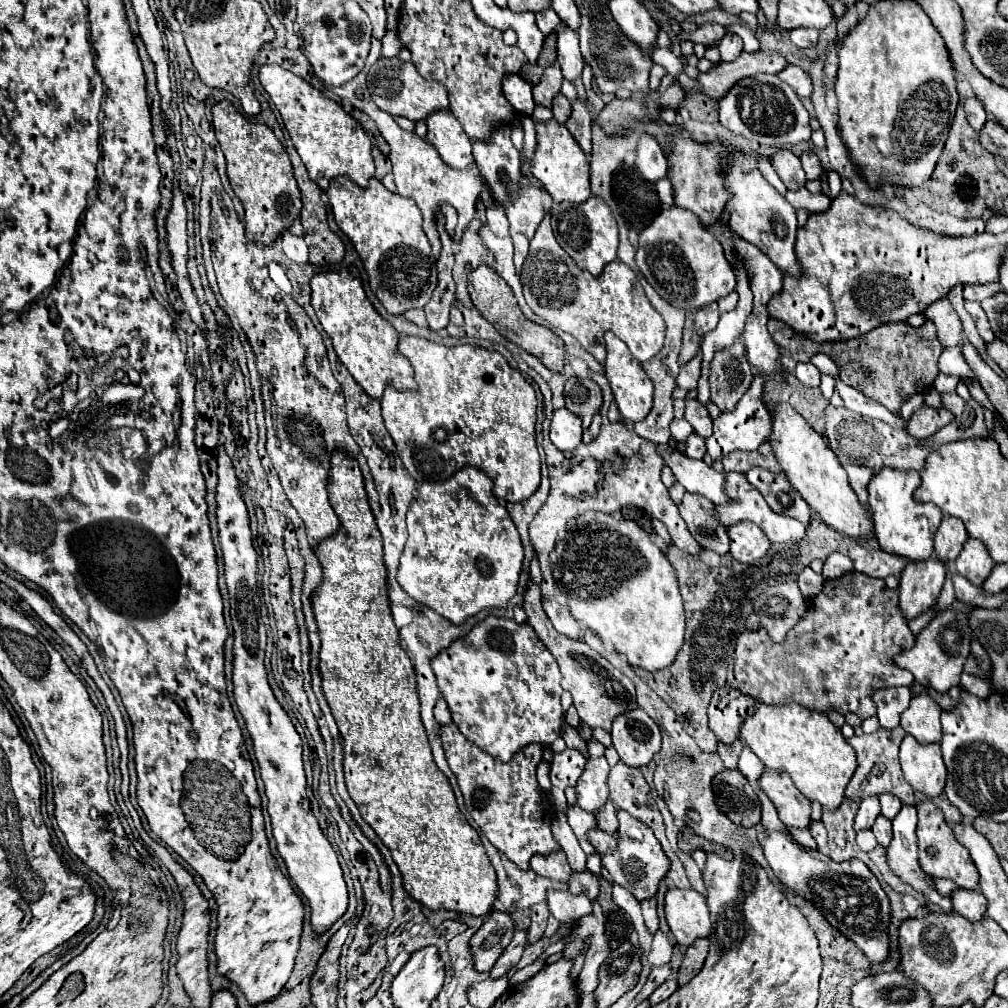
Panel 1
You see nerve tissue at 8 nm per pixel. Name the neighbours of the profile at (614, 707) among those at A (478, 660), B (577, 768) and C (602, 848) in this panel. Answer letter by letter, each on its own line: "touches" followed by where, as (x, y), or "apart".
A: touches (549, 653)
B: apart
C: apart

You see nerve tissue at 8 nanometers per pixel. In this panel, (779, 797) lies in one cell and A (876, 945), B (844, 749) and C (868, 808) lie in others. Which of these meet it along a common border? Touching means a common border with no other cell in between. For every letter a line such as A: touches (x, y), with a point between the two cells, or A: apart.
A: touches (776, 810)
B: touches (792, 782)
C: apart

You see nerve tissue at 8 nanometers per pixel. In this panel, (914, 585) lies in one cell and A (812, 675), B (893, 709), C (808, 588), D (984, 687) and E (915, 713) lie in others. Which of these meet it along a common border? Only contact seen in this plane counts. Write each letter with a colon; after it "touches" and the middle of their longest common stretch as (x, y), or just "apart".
A: touches (898, 605)
B: apart
C: apart
D: apart
E: apart

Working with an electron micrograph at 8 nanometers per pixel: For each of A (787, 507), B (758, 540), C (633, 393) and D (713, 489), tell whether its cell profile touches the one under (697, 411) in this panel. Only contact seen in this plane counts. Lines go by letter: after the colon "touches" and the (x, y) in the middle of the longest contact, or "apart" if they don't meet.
A: apart
B: apart
C: apart
D: apart

